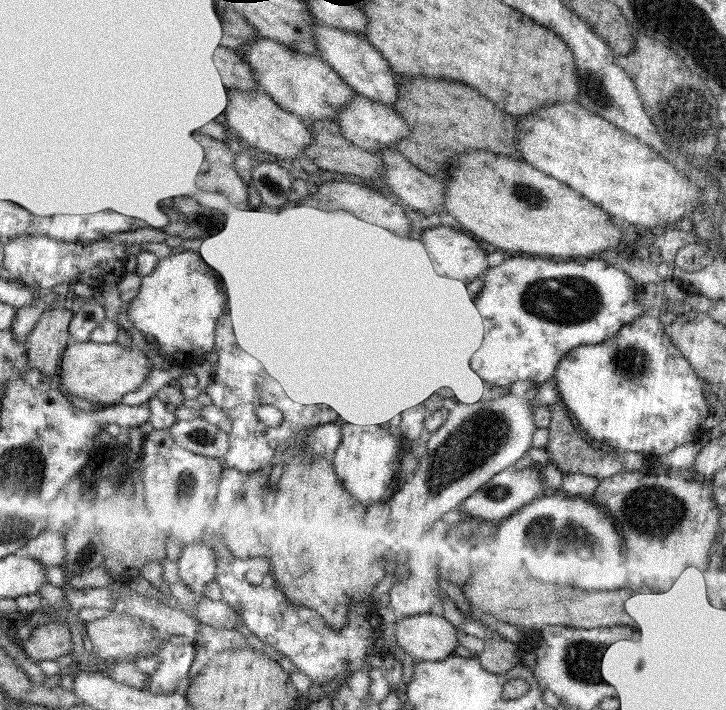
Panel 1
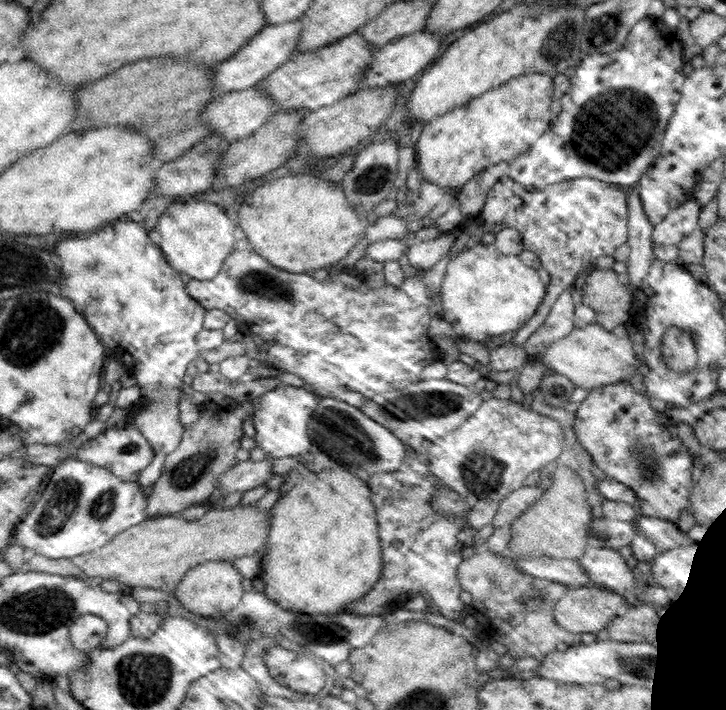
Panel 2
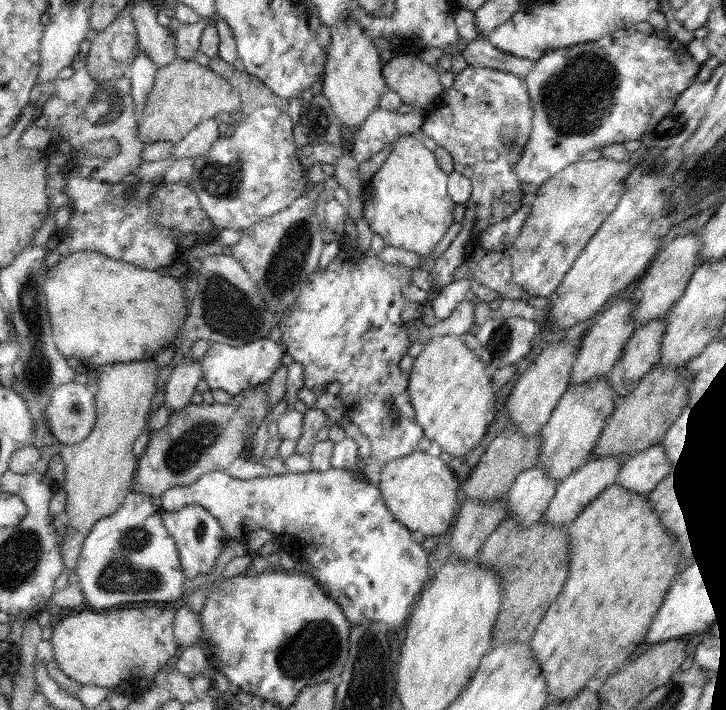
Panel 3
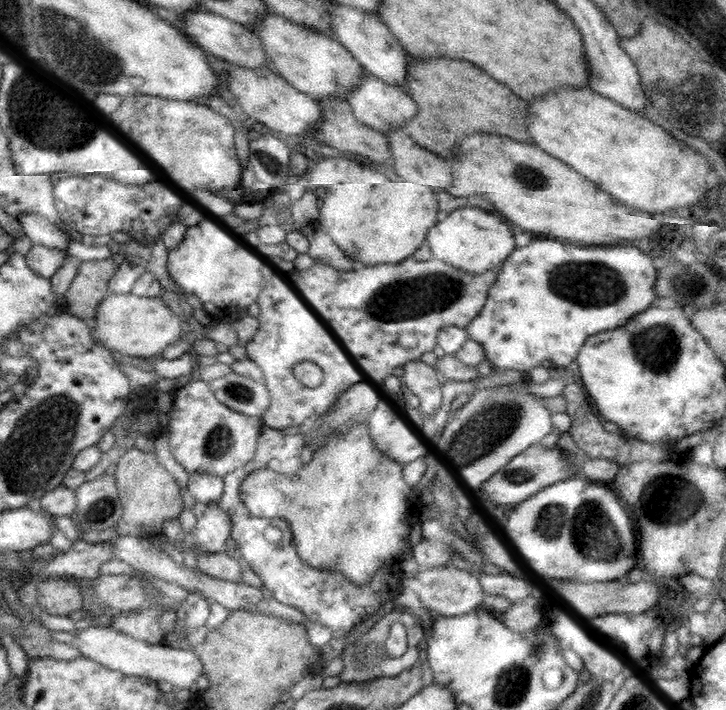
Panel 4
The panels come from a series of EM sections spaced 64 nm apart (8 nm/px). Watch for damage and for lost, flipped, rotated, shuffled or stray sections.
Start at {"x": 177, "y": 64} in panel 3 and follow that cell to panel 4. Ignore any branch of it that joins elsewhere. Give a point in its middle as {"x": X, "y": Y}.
{"x": 150, "y": 497}

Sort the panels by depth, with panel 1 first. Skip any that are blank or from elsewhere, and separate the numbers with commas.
1, 4, 2, 3

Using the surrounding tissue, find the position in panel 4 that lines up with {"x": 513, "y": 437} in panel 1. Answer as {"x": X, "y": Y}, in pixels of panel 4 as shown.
{"x": 532, "y": 421}

